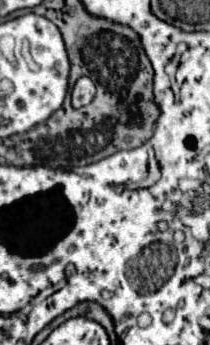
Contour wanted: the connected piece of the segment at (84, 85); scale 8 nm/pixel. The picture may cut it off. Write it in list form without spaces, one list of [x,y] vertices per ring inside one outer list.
[[[82,76],[82,78],[76,82],[74,90],[72,90],[72,106],[74,106],[74,108],[82,108],[82,106],[90,104],[90,102],[92,102],[92,96],[94,96],[95,93],[95,83],[92,82],[90,78]]]

